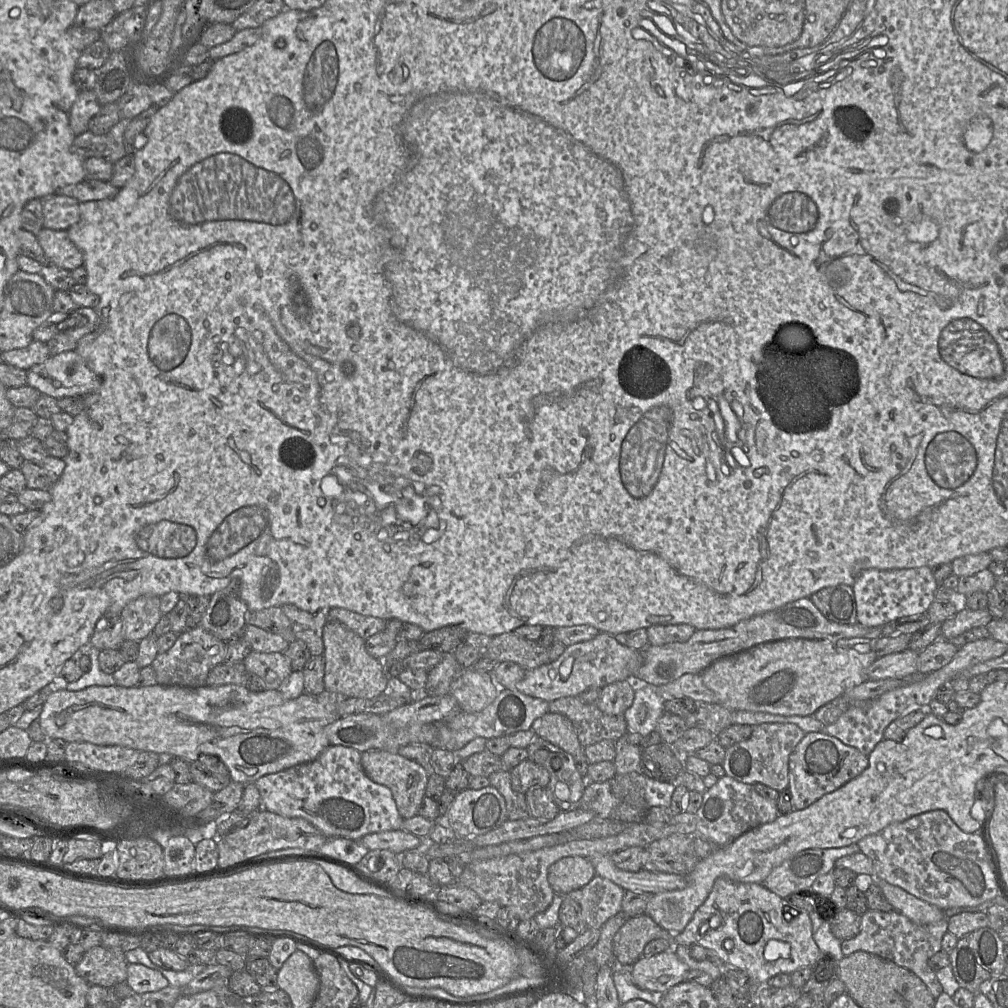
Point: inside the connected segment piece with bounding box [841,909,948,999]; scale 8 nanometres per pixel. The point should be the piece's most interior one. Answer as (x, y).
(890, 935)

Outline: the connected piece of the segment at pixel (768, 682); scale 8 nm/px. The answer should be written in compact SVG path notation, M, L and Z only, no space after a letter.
M790 638L765 642L720 658L701 676L704 685L714 693L716 703L730 710L808 716L868 681L867 670L876 659L874 641L867 638Z

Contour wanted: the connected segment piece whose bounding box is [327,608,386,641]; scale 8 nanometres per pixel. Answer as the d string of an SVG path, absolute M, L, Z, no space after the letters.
M331 608L327 621L337 621L358 634L365 641L384 630L386 621L379 617L365 616L345 608Z

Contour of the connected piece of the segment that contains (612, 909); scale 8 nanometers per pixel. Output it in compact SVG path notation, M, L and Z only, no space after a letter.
M595 875L585 886L562 896L568 896L580 904L587 927L601 929L609 918L621 910L624 894L625 890L616 883Z

